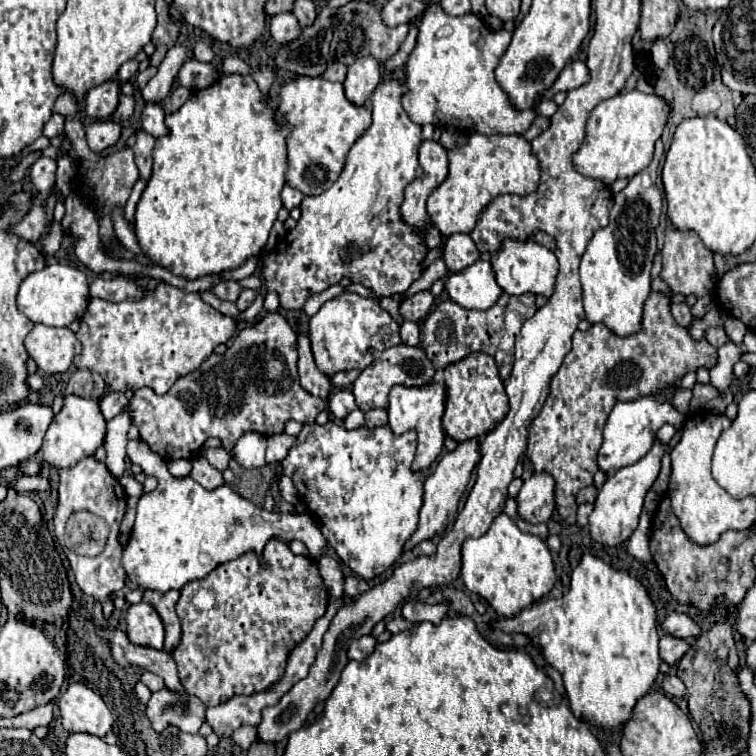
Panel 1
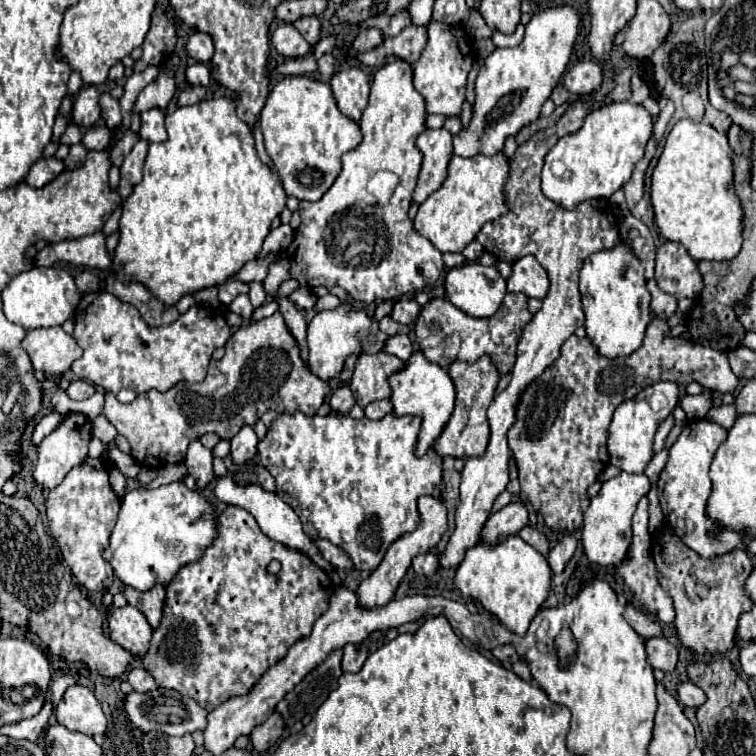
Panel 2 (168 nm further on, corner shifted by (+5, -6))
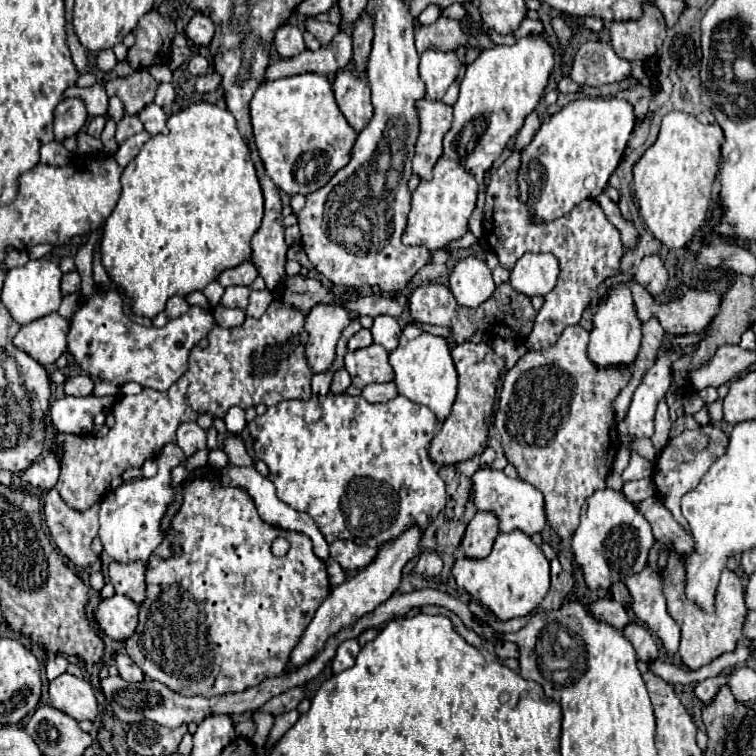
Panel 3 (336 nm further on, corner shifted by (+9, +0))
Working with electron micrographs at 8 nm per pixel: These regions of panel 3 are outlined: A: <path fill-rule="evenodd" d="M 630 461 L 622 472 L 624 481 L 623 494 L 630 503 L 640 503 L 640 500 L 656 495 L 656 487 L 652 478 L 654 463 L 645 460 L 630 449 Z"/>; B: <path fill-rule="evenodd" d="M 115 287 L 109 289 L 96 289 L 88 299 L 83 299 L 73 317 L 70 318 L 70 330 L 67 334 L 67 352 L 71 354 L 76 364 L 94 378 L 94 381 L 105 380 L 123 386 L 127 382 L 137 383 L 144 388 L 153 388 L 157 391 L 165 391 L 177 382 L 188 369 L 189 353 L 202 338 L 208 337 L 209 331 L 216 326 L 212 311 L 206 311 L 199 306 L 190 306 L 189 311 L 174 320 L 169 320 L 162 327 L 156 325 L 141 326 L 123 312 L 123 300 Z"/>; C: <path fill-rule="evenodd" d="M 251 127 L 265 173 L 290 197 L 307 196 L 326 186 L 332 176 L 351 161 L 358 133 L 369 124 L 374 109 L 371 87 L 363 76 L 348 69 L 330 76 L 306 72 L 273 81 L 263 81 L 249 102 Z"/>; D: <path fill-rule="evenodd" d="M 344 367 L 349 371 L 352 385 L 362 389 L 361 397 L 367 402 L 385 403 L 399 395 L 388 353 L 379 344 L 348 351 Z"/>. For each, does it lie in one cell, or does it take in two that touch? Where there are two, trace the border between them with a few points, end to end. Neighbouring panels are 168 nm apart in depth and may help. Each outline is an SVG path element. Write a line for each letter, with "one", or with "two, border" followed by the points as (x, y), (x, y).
A: two, border (651, 477), (642, 477), (624, 482)
B: one
C: two, border (332, 80), (333, 97), (338, 109), (346, 119), (346, 122), (357, 133)
D: two, border (393, 381), (367, 383), (361, 388)

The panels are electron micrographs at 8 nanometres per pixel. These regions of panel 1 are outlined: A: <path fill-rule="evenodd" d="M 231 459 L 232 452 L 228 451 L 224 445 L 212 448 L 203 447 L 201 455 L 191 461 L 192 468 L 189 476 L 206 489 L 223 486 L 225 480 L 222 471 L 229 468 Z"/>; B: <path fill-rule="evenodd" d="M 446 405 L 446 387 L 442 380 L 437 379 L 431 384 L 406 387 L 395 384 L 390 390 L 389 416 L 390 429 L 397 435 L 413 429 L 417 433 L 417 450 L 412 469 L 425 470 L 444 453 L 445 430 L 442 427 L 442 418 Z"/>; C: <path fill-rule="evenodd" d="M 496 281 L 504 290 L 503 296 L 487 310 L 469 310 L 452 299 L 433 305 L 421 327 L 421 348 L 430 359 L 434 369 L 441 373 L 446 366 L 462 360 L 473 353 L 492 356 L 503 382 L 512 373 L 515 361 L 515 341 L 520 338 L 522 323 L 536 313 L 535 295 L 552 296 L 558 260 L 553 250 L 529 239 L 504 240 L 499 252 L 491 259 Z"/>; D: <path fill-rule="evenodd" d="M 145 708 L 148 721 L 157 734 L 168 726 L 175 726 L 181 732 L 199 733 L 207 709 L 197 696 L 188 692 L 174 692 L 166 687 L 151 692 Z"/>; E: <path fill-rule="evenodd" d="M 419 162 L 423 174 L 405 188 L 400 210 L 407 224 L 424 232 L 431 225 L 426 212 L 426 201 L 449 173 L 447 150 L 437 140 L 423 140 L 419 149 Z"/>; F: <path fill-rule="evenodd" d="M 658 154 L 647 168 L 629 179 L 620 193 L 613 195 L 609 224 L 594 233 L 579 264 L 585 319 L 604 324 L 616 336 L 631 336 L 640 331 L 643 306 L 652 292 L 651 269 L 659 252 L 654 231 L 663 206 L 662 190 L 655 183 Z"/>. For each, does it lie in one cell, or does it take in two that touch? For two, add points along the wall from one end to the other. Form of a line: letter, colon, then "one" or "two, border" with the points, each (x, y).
A: two, border (201, 455), (211, 464), (221, 471)
B: one
C: two, border (504, 293), (518, 295), (530, 292), (535, 294)
D: one
E: one
F: one

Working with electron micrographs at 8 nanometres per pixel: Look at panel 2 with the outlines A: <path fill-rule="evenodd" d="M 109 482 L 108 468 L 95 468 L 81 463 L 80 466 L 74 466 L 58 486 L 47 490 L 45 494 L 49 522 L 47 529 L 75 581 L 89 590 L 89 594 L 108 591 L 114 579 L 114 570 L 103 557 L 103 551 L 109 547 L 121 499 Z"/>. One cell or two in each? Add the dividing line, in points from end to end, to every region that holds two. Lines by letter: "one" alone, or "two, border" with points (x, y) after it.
A: one

